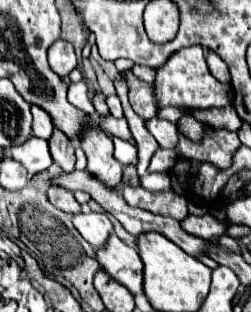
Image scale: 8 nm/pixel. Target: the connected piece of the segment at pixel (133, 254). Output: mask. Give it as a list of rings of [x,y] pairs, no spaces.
[[[112,234],[104,248],[96,252],[100,266],[122,286],[126,286],[134,296],[142,296],[142,260],[136,248],[126,246],[116,234]]]

